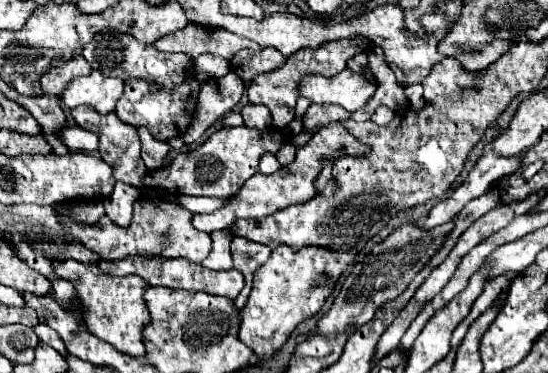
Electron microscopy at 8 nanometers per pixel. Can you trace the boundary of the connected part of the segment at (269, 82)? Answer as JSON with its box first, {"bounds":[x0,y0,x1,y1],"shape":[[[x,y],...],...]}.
{"bounds":[248,37,372,129],"shape":[[[354,37],[354,39],[340,39],[340,41],[324,43],[318,49],[300,49],[300,53],[294,53],[292,57],[288,57],[280,69],[256,75],[256,79],[252,79],[252,83],[248,85],[248,99],[250,103],[266,105],[272,113],[272,125],[278,129],[284,129],[294,119],[294,105],[298,97],[292,97],[292,89],[296,87],[296,81],[300,81],[304,73],[322,73],[326,77],[332,77],[346,67],[348,59],[360,51],[368,51],[370,47],[372,43],[366,37]]]}

